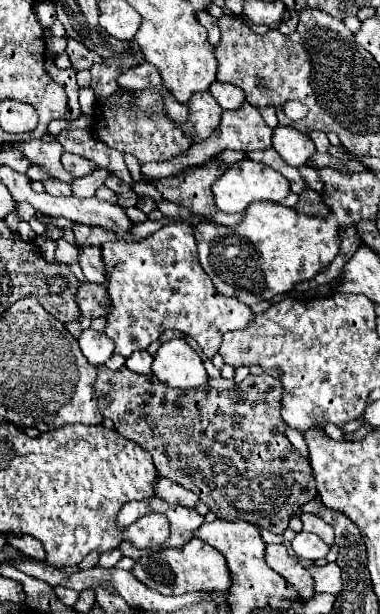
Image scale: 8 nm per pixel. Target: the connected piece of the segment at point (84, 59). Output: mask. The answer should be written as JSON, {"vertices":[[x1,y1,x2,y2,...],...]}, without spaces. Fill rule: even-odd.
{"vertices":[[73,38,67,40,65,52,67,52,67,56,69,56,69,60,71,60,71,64,73,64,75,70,87,70,93,64,99,64,101,62,101,58,95,52,91,52,89,48,85,48,83,44,79,44]]}

